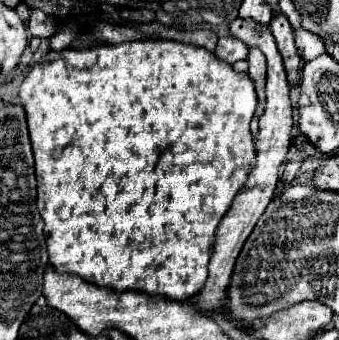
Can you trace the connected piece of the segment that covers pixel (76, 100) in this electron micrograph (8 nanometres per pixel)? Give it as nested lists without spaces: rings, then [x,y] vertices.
[[[135,40],[125,44],[101,44],[89,50],[48,51],[21,84],[21,102],[27,112],[29,136],[37,170],[37,208],[45,220],[45,238],[49,262],[57,272],[77,274],[89,284],[109,288],[113,292],[145,292],[167,300],[185,300],[201,290],[207,280],[207,264],[213,252],[215,228],[229,210],[235,194],[247,180],[255,164],[253,138],[249,122],[255,114],[257,94],[247,74],[235,72],[227,62],[217,60],[209,50],[181,44],[175,40]]]

